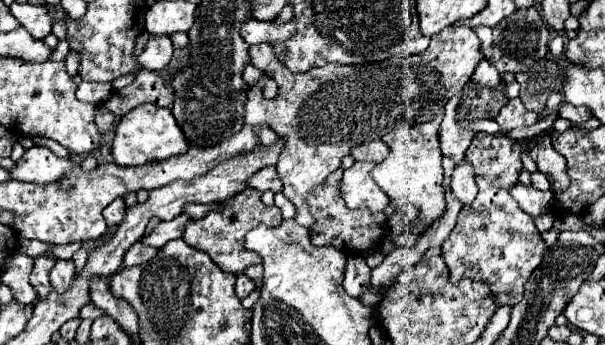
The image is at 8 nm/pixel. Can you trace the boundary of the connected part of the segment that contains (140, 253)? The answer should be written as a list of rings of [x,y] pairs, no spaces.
[[[135,242],[135,244],[129,248],[129,252],[125,254],[125,258],[123,258],[123,268],[133,268],[133,266],[139,266],[139,264],[145,264],[145,262],[149,262],[155,254],[157,254],[155,248],[145,246],[145,244],[141,244],[141,242]]]

